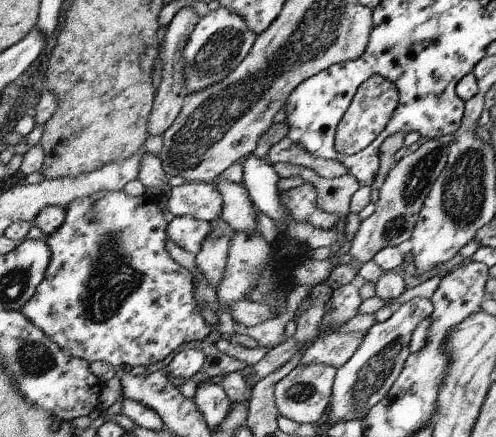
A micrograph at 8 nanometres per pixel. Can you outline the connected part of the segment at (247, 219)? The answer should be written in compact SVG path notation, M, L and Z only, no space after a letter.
M220 179L215 186L223 198L221 217L232 227L233 231L248 233L248 235L260 235L256 224L258 211L244 187L226 179Z

